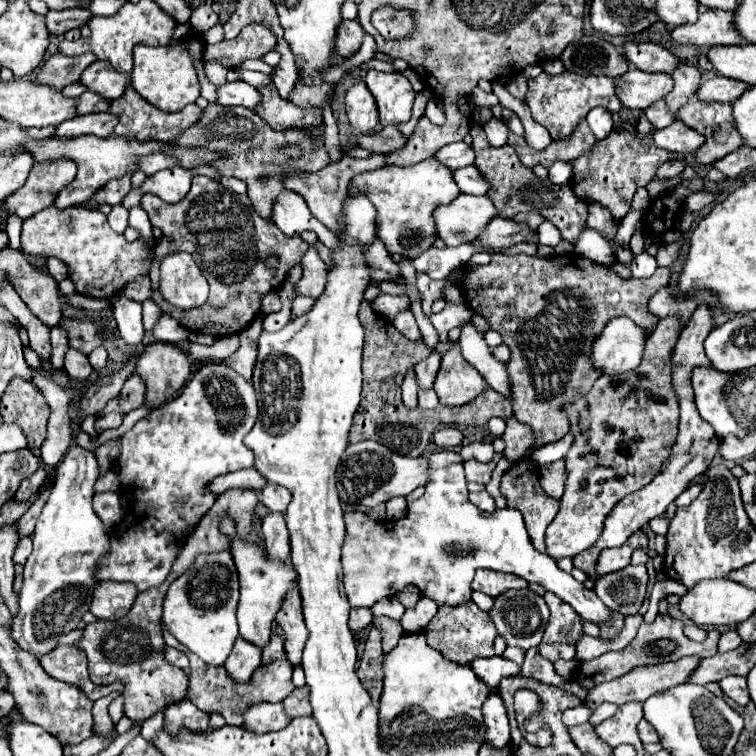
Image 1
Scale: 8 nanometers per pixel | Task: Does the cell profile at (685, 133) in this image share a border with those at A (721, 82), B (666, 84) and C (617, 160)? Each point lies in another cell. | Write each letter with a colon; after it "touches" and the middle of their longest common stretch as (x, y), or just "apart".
A: apart
B: apart
C: touches (662, 148)

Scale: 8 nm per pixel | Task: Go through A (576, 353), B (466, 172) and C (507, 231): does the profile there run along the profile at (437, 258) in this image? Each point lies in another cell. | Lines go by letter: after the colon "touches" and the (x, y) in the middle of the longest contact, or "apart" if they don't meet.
A: touches (462, 266)
B: apart
C: touches (474, 246)

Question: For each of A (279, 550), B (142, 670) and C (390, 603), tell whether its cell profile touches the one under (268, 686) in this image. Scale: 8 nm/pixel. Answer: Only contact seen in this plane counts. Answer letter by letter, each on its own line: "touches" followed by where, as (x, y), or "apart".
A: apart
B: touches (187, 687)
C: apart

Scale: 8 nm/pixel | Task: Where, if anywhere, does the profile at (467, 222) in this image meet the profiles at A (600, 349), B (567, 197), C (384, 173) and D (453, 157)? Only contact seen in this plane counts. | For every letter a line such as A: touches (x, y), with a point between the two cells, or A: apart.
A: apart
B: touches (493, 204)
C: touches (437, 207)
D: apart

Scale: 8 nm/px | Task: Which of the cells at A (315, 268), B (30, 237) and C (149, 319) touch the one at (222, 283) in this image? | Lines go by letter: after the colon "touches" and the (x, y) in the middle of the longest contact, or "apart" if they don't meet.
A: touches (302, 255)
B: touches (151, 261)
C: touches (156, 303)

